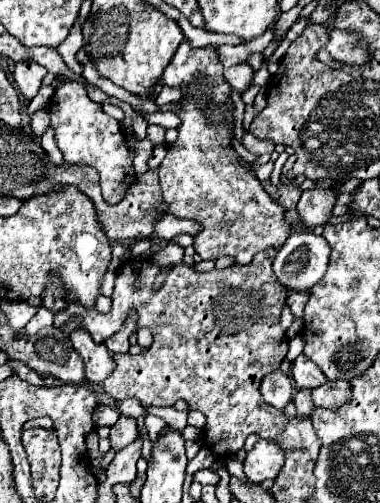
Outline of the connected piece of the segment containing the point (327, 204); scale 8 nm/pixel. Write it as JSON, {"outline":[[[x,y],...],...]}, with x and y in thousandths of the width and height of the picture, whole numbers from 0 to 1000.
{"outline":[[[834,358],[829,374],[803,378],[792,386],[782,421],[803,445],[797,445],[797,453],[771,449],[776,461],[824,457],[829,449],[861,445],[871,437],[876,410],[887,402],[887,382],[882,382],[887,370],[892,370],[892,362],[882,362],[882,358]]]}

